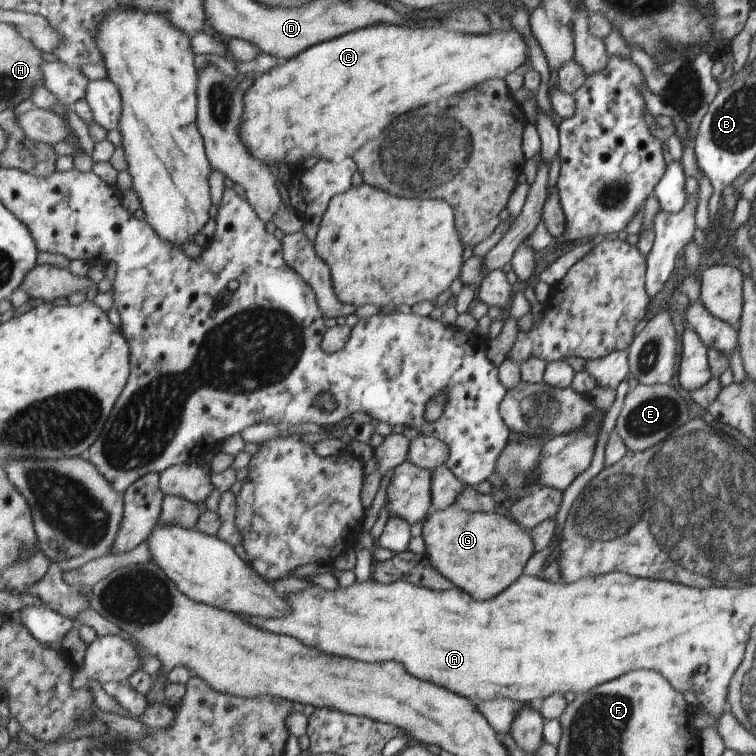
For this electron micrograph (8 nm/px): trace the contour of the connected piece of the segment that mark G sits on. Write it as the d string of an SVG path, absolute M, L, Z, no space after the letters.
M456 504L444 510L430 510L425 522L421 524L420 536L425 546L425 554L431 566L439 570L453 586L473 594L473 598L489 600L497 596L501 590L506 590L525 566L527 558L533 554L533 542L528 531L523 530L509 516L501 516L493 512L472 512L458 507Z

